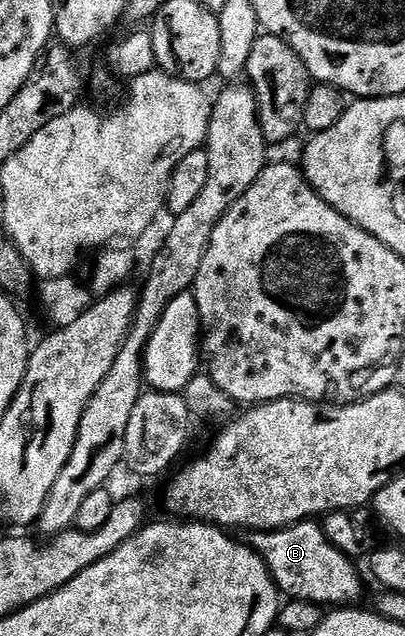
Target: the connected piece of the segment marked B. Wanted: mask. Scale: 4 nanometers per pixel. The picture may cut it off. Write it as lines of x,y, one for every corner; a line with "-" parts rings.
314,522
291,524
288,528
280,528
277,532
254,532
248,543
255,552
262,555
272,578
278,584
279,593
296,600
310,600
313,604
323,606
350,606
362,596
362,576
353,559
344,555
336,545
327,538
325,531

